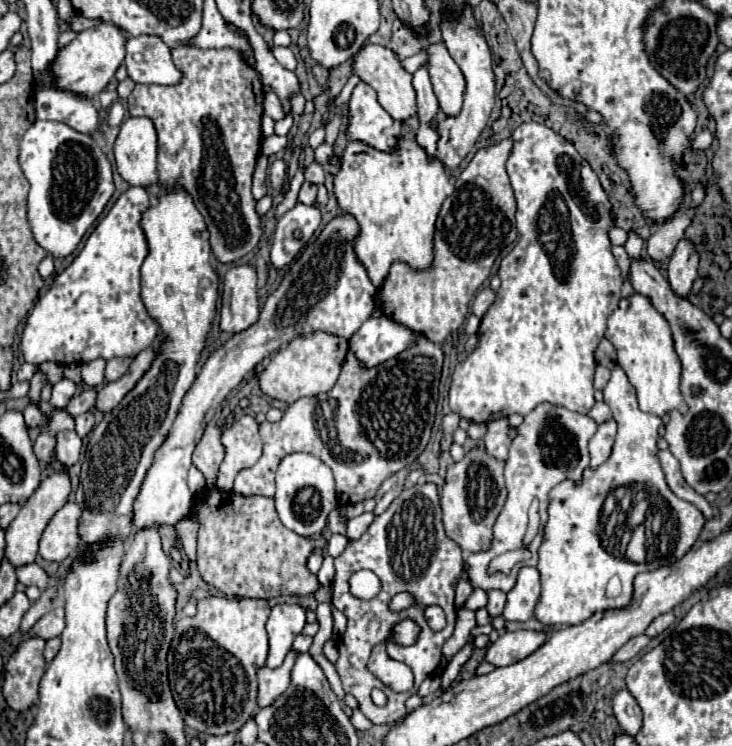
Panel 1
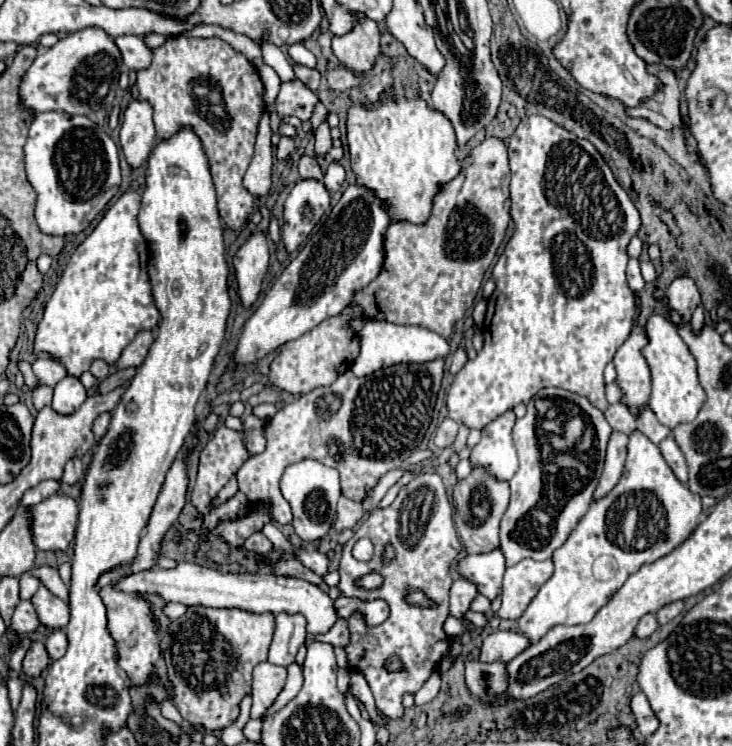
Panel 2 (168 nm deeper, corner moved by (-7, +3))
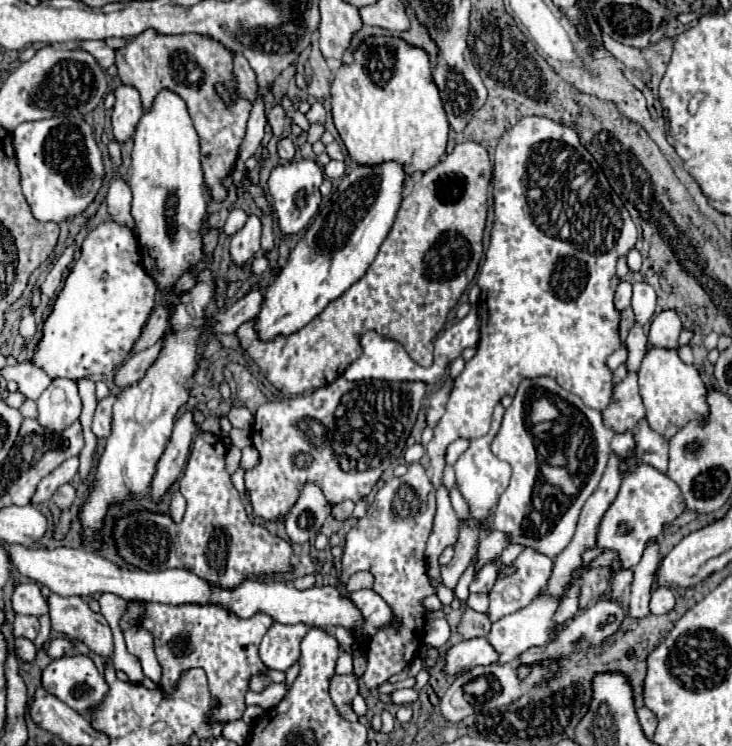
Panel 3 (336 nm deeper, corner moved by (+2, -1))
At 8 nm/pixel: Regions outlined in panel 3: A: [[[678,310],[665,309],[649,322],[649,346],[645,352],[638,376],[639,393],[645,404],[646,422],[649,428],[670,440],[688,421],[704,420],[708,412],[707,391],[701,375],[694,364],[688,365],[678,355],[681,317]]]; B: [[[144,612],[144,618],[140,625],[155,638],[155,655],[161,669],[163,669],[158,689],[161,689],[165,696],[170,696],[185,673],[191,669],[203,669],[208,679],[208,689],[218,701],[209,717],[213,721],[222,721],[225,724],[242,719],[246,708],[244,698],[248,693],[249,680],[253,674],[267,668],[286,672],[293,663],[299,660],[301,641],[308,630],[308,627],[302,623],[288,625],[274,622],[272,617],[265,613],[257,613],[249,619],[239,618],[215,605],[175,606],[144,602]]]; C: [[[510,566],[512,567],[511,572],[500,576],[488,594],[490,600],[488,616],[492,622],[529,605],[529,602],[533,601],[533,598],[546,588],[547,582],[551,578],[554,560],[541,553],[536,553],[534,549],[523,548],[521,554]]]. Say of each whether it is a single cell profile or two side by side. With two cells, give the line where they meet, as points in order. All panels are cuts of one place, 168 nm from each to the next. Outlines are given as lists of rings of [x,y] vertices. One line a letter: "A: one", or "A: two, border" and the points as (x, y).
A: two, border (649, 347), (651, 345), (660, 345), (676, 348)
B: two, border (273, 621), (264, 633), (257, 649), (259, 658), (268, 667)
C: one

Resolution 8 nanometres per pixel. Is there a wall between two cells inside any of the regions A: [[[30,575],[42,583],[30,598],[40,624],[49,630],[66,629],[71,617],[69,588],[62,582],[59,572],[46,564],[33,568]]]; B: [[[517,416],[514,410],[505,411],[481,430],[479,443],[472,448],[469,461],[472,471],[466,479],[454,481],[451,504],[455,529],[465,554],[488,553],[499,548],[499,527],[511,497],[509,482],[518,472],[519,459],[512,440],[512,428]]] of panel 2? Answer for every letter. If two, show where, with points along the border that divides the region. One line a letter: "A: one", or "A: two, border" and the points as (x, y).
A: two, border (42, 585), (44, 584), (68, 604)
B: two, border (473, 467), (481, 466), (499, 480), (506, 480), (508, 482)

